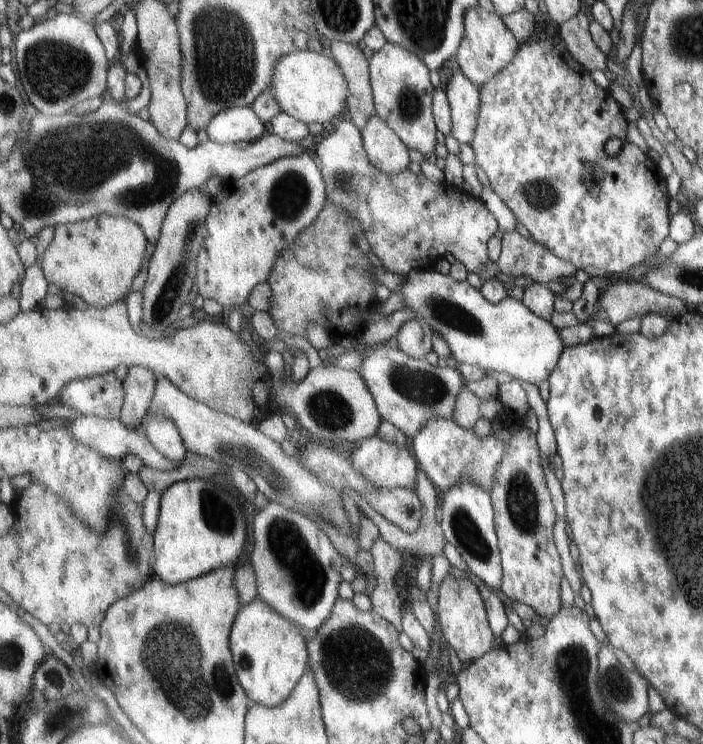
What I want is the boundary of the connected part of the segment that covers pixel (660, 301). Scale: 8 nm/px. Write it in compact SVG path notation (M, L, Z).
M621 276L612 279L600 293L597 302L607 314L607 320L614 329L620 322L631 317L642 317L646 313L671 310L677 316L682 311L681 301L654 291L639 281Z

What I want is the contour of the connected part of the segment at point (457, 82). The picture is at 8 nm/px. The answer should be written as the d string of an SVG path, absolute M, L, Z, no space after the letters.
M461 72L450 75L444 88L452 110L452 135L460 143L469 144L478 127L480 87Z

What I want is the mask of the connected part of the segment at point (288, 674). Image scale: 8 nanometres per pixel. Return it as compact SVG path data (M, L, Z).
M259 598L239 609L231 636L238 679L251 701L268 707L282 705L310 668L310 651L299 625L274 611Z

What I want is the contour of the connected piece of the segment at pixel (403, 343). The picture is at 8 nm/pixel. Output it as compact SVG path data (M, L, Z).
M419 319L403 323L396 334L397 347L416 359L425 359L434 350L434 332Z

